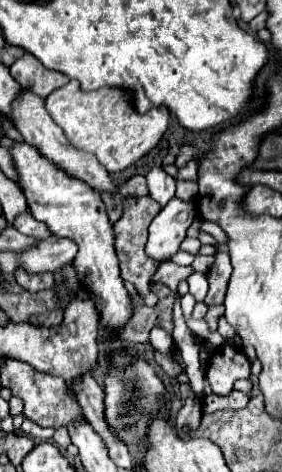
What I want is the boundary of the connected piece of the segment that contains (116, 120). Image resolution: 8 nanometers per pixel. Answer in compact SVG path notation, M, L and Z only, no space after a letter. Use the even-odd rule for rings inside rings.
M69 81L65 87L53 91L45 103L51 119L63 127L67 139L77 149L93 153L109 173L119 173L147 155L163 137L171 119L167 109L135 113L135 105L131 105L131 93L123 93L123 89L103 87L91 93L83 93L79 89L79 81Z

